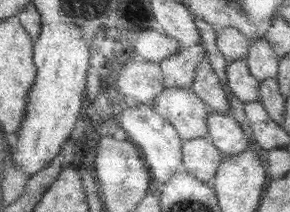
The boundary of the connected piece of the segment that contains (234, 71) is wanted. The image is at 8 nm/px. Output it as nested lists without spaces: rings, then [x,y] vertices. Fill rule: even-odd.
[[[245,60],[229,61],[226,65],[225,73],[228,88],[238,100],[243,103],[259,100],[260,81],[254,78]]]

